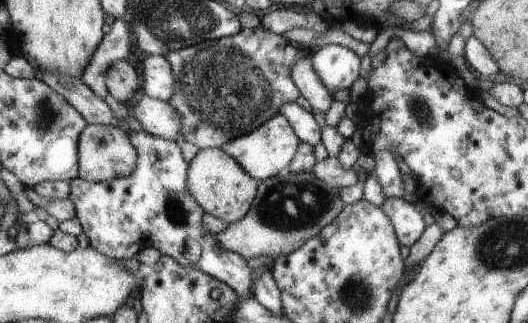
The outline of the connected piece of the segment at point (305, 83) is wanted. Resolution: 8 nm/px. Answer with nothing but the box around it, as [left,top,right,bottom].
[291,50,333,114]

